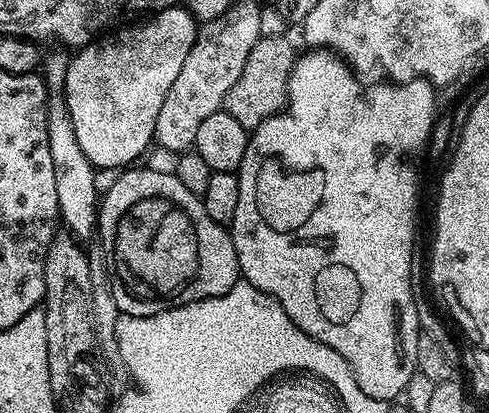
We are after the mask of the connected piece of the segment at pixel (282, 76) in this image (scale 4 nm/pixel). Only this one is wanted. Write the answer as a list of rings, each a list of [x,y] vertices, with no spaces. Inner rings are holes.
[[[286,36],[259,38],[256,48],[248,52],[248,61],[240,71],[236,84],[228,88],[224,108],[228,116],[233,116],[247,132],[253,132],[260,124],[264,124],[264,120],[268,120],[285,107],[288,80],[292,76],[292,68],[296,61],[294,46],[288,39]]]

